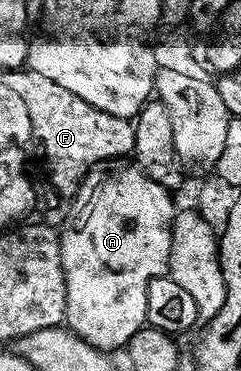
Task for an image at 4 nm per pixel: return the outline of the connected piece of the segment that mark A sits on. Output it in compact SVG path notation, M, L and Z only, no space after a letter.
M130 167L130 169L117 169L114 173L109 173L89 194L80 202L79 208L76 210L75 216L72 218L73 229L66 228L63 233L61 243L61 262L65 268L65 319L64 324L75 335L79 335L87 343L91 343L96 349L104 349L106 351L114 351L120 347L128 346L131 335L135 335L135 331L139 331L146 324L145 312L147 311L147 287L156 277L163 277L169 273L169 257L173 253L173 224L175 218L175 208L173 209L173 201L170 190L163 188L159 183L155 183L155 179L151 179L142 169Z

